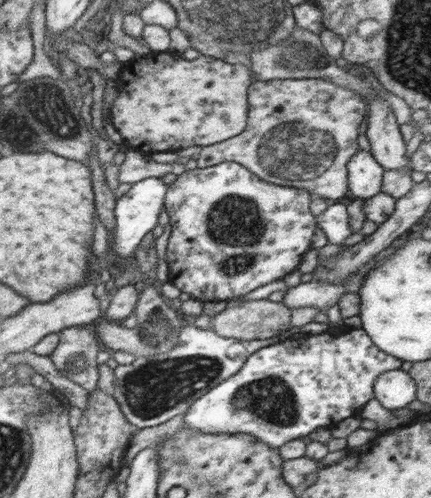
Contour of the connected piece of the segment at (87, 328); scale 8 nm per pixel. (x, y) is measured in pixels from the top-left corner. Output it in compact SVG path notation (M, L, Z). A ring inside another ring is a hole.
M96 322L64 328L60 342L51 354L56 369L82 388L94 391L99 381L96 355L102 349L95 334Z

